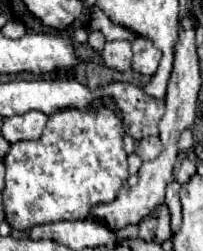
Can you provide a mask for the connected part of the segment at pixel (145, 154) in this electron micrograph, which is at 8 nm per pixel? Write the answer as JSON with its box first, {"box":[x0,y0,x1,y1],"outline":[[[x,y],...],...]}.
{"box":[136,137,162,161],"outline":[[[144,137],[136,143],[136,155],[142,159],[142,161],[150,161],[150,159],[156,159],[162,151],[162,143],[160,143],[160,137]]]}

